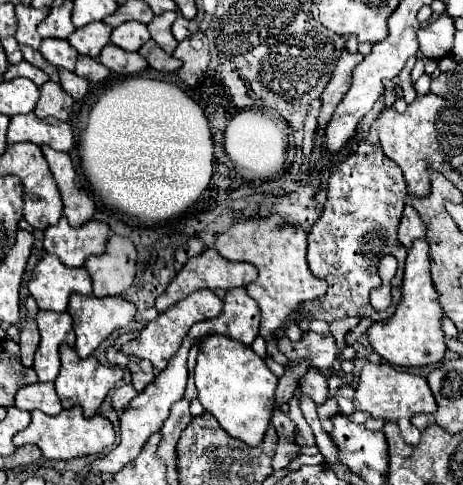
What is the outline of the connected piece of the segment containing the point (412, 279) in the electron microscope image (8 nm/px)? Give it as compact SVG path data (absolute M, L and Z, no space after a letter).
M415 240L413 246L407 250L405 260L405 276L401 286L401 302L397 304L395 314L385 322L373 322L367 330L369 344L373 350L385 358L389 364L403 366L403 368L417 368L427 364L437 364L443 360L445 354L445 334L441 330L443 310L439 306L435 286L431 282L429 260L427 260L427 242Z

